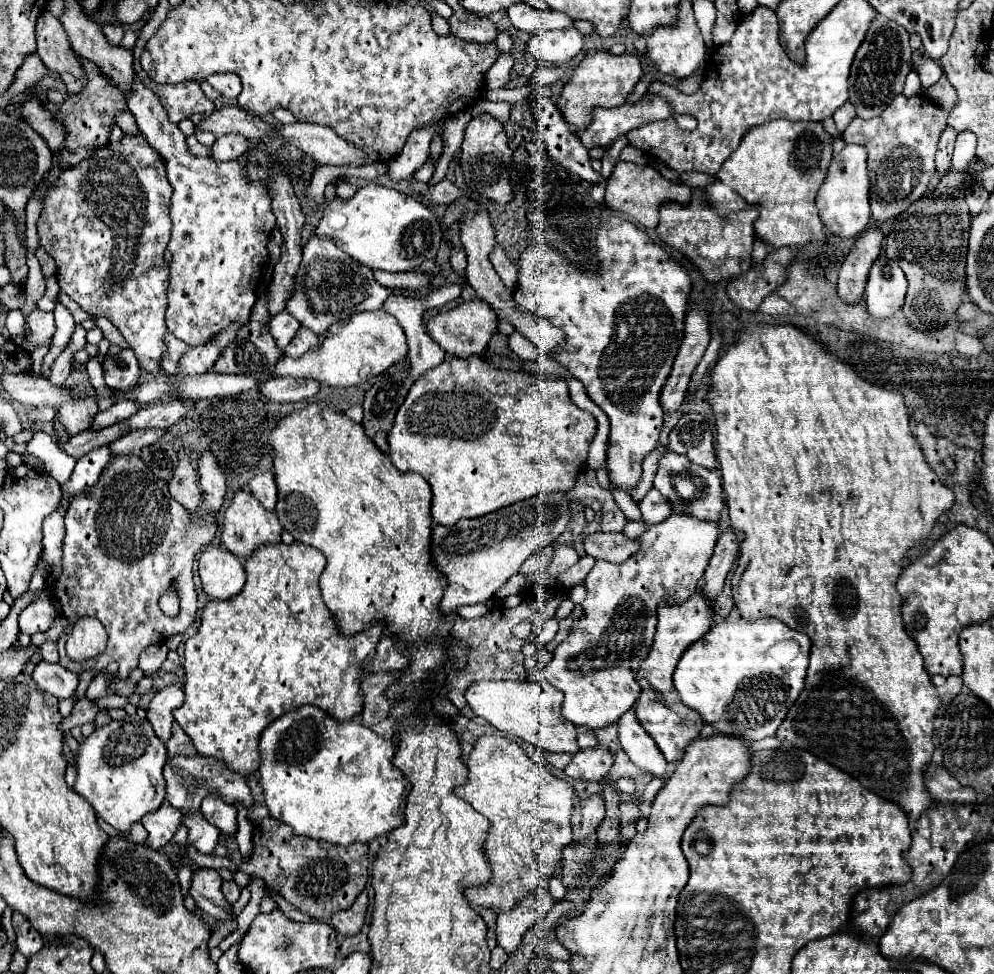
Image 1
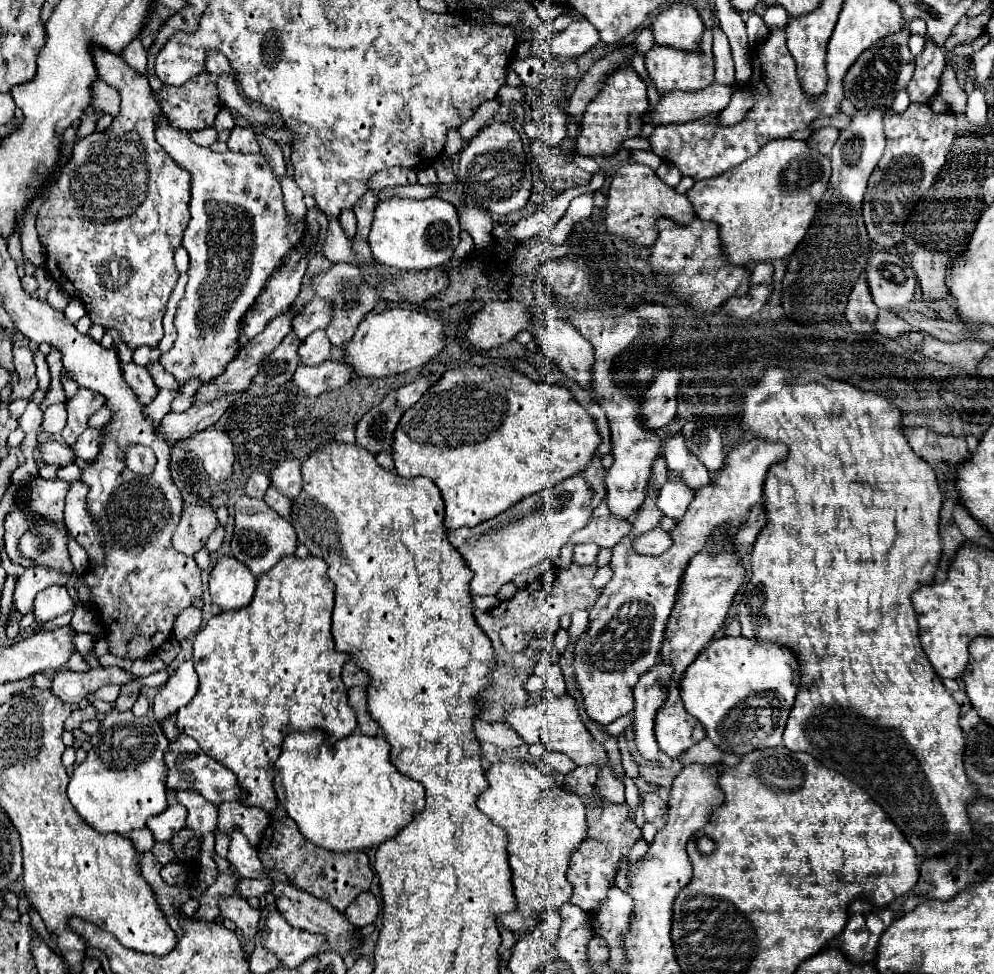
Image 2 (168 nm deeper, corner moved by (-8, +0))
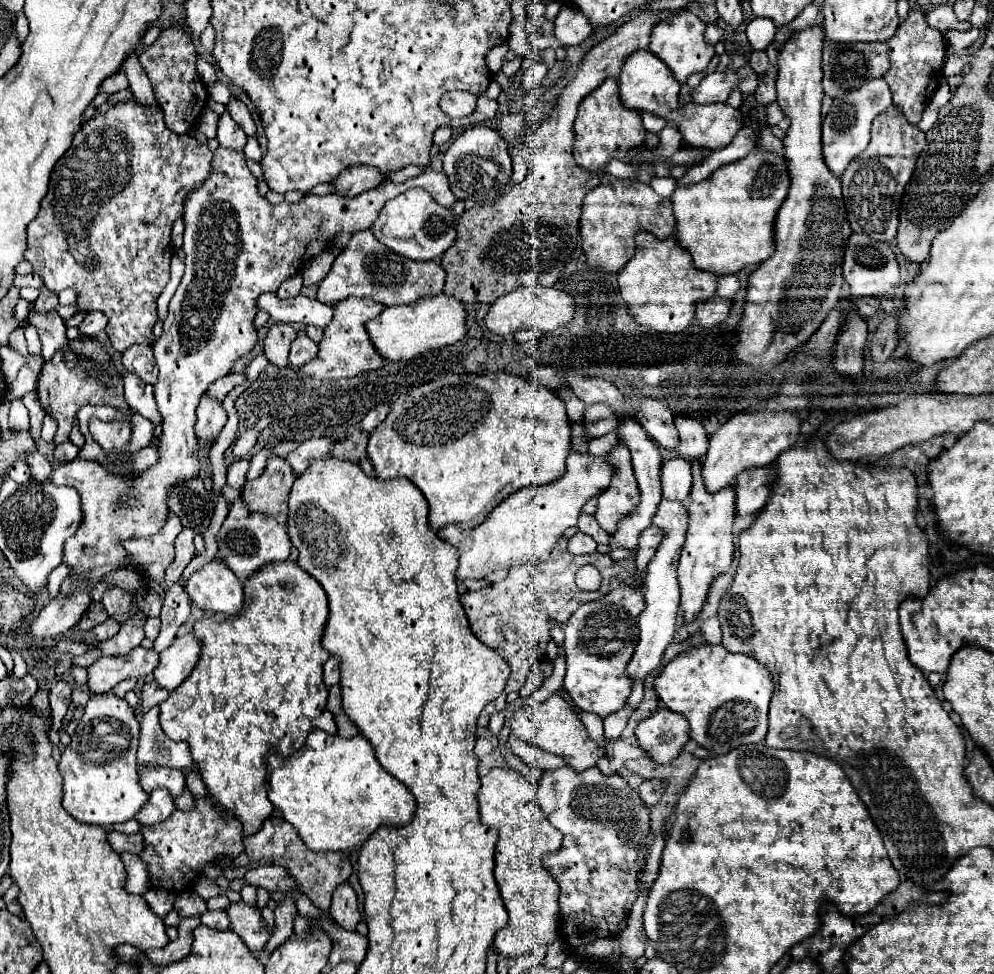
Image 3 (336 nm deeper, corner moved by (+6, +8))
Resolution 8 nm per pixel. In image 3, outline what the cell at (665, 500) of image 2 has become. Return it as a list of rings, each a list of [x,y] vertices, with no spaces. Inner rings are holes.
[[[673,457],[661,469],[663,495],[673,501],[687,501],[691,491],[691,463],[683,457]]]

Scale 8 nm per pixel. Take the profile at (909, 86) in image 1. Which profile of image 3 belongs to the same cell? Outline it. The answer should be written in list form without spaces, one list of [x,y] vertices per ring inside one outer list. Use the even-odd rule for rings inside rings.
[[[881,77],[871,79],[871,81],[863,83],[861,87],[851,89],[845,95],[833,99],[831,111],[823,119],[823,155],[825,155],[825,163],[829,165],[829,169],[835,175],[841,175],[845,171],[845,167],[859,153],[865,151],[865,147],[869,145],[869,131],[871,131],[873,119],[879,113],[883,113],[891,103],[893,101],[891,101],[889,85]]]

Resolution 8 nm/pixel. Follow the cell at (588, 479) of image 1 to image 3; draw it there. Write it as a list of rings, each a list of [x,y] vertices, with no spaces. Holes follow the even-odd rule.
[[[581,513],[581,517],[579,517],[579,523],[577,523],[577,527],[579,527],[579,531],[581,533],[587,533],[587,535],[591,535],[597,543],[607,543],[609,541],[609,535],[597,525],[597,519],[593,517],[593,515],[587,515],[587,513]]]

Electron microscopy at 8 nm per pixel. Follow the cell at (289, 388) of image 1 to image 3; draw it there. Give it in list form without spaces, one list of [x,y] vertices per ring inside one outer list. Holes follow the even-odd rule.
[[[347,297],[339,301],[339,305],[333,307],[333,319],[325,327],[325,337],[319,345],[317,357],[309,361],[309,365],[303,365],[301,371],[305,375],[327,381],[327,379],[347,379],[347,377],[355,377],[355,375],[383,367],[387,361],[377,353],[365,329],[367,321],[377,317],[383,309],[385,309],[383,303],[377,303],[369,297]]]

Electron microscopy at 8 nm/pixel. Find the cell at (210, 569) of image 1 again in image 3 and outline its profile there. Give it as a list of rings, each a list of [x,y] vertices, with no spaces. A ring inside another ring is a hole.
[[[219,559],[193,573],[185,589],[189,599],[207,613],[237,615],[243,609],[243,585]]]

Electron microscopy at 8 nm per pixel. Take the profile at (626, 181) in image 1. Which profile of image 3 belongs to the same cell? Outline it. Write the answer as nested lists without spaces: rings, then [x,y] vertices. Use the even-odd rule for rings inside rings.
[[[609,179],[597,189],[589,191],[583,201],[583,211],[579,219],[581,249],[587,259],[589,271],[617,273],[629,257],[635,253],[635,233],[647,231],[657,239],[669,239],[675,233],[675,217],[671,201],[657,195],[651,185],[641,181]]]

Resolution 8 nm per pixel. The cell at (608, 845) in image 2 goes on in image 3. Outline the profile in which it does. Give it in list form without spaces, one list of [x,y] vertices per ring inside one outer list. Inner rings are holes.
[[[561,767],[553,771],[545,771],[541,777],[541,783],[537,783],[537,797],[539,803],[551,821],[553,827],[557,827],[565,841],[557,853],[549,853],[547,859],[543,859],[543,867],[551,873],[551,877],[559,885],[559,915],[563,923],[563,935],[569,937],[569,957],[581,957],[585,955],[585,947],[591,945],[599,937],[617,937],[627,927],[627,915],[631,911],[631,905],[637,899],[637,873],[645,869],[647,863],[647,835],[651,833],[651,821],[649,821],[649,807],[641,801],[635,789],[627,785],[621,777],[615,785],[617,775],[603,775],[597,767],[589,767],[585,771],[575,771],[571,767]]]

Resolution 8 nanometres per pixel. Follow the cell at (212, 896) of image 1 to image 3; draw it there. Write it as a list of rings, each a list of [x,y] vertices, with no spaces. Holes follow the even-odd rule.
[[[243,901],[233,903],[227,907],[229,919],[231,919],[231,929],[243,939],[243,943],[253,951],[259,953],[267,945],[271,933],[269,927],[257,907],[249,907]]]

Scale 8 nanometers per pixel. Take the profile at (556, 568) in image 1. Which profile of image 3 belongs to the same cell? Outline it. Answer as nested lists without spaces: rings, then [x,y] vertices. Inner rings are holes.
[[[577,533],[575,537],[569,539],[569,553],[573,553],[573,555],[595,553],[595,547],[597,547],[597,543],[585,533]]]

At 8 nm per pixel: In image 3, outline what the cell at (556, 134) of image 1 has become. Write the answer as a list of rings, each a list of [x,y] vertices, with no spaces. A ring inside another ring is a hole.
[[[505,43],[505,45],[497,45],[497,47],[493,47],[487,55],[485,55],[485,61],[487,61],[487,66],[491,74],[497,74],[499,69],[503,67],[503,63],[505,63],[505,53],[509,51],[509,45]]]

